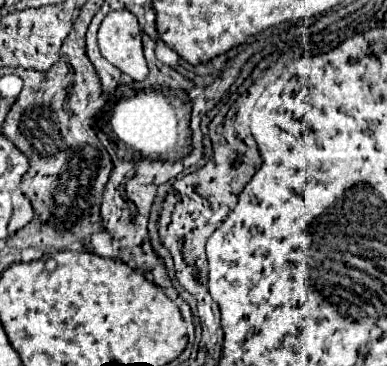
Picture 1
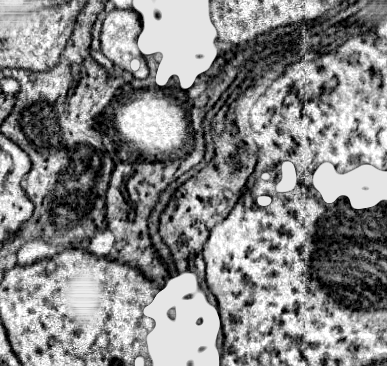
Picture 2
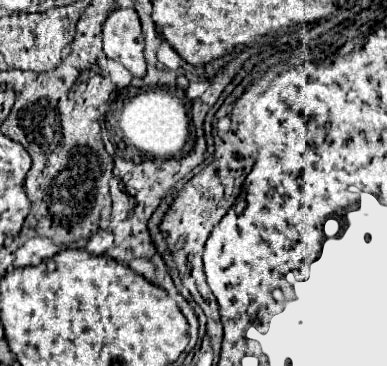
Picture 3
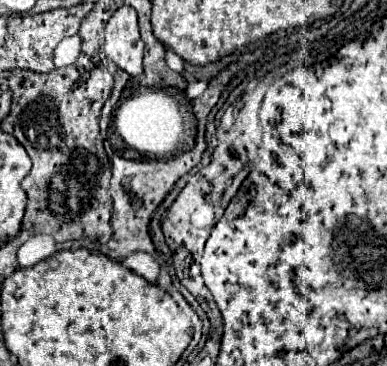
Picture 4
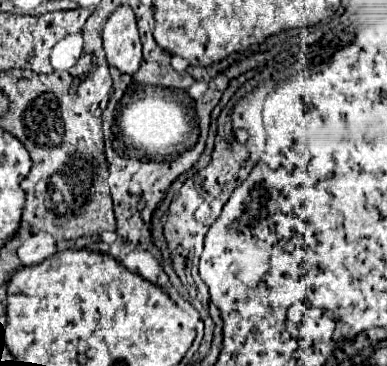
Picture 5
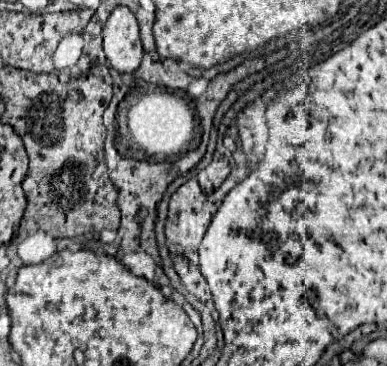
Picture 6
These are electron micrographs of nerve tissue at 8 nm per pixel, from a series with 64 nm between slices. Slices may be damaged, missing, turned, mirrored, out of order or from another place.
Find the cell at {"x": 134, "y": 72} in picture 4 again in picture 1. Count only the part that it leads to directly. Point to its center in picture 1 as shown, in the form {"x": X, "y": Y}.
{"x": 120, "y": 38}

